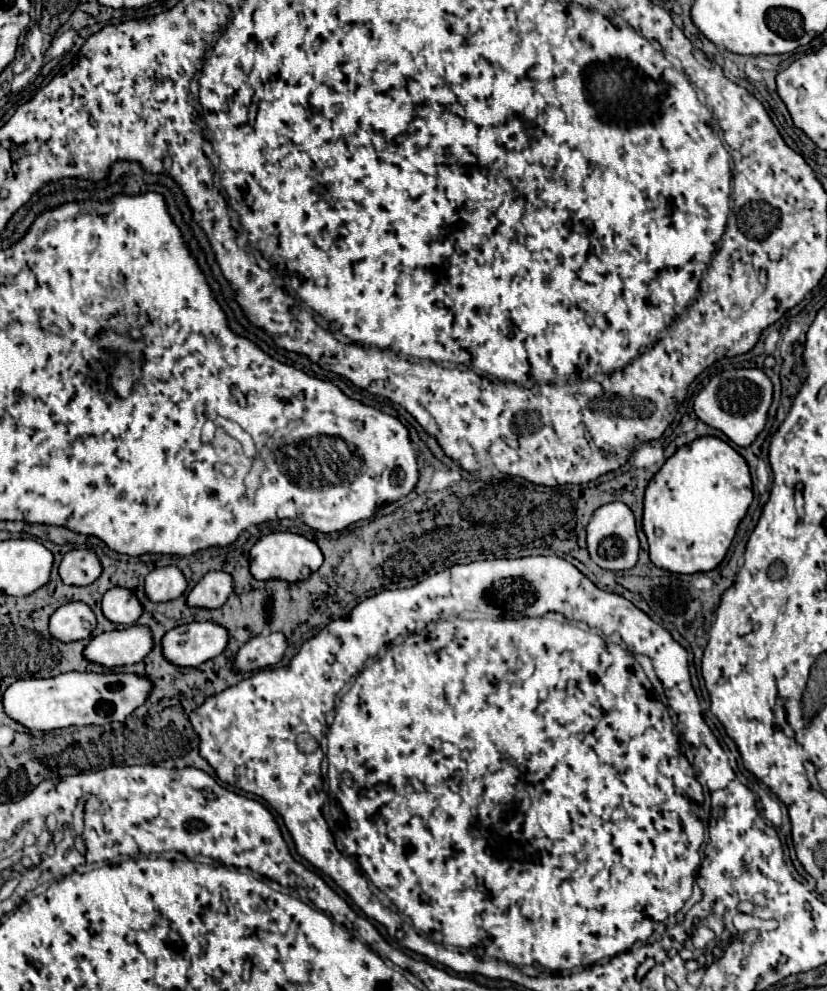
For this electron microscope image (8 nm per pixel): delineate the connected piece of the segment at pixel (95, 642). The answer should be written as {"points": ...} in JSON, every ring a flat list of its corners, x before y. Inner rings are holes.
{"points":[[129,626,103,632,89,642,85,658,103,666,127,666,141,662,153,650,153,634,147,626]]}

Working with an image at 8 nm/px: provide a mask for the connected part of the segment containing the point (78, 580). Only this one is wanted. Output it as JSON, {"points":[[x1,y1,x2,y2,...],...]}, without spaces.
{"points":[[71,550,63,556,59,574,65,584,87,586,101,576,101,562,93,550]]}

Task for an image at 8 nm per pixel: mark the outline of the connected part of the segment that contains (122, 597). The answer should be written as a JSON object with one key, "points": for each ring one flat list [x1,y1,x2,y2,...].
{"points":[[111,588,103,596,103,614,115,624,135,624,143,614,143,606,135,592,127,588]]}

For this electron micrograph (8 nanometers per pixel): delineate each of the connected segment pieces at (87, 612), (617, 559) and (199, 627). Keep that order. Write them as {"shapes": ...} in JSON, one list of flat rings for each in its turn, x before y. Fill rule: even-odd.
{"shapes":[[[69,602,61,606,49,622,51,634,61,642,85,640,97,628,95,612,85,602]],[[611,502,595,510,587,526,587,546,595,564,605,570,629,570,635,566,639,556,639,538,635,516,623,502]],[[191,622,163,636,163,654,177,666,199,666,219,656,229,642,225,626,215,622]]]}

